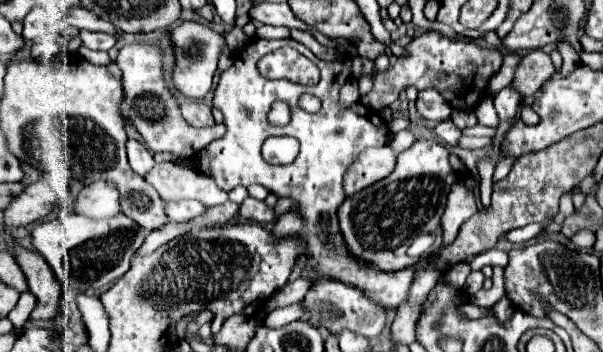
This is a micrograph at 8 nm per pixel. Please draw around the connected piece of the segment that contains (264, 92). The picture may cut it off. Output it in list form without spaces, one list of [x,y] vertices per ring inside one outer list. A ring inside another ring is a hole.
[[[292,38],[286,40],[250,40],[246,48],[234,58],[232,68],[228,68],[214,90],[214,106],[224,114],[226,134],[214,140],[208,148],[200,152],[200,170],[212,176],[218,188],[230,192],[234,186],[250,186],[260,184],[268,192],[276,194],[278,198],[292,198],[296,202],[294,210],[298,210],[300,218],[308,232],[302,236],[304,252],[316,262],[316,274],[322,278],[340,280],[364,296],[368,296],[376,306],[384,310],[398,310],[402,302],[410,296],[410,286],[420,270],[432,266],[440,250],[432,252],[426,260],[418,262],[416,266],[396,270],[396,272],[382,272],[372,264],[364,264],[360,258],[348,252],[346,240],[340,232],[338,224],[338,206],[344,202],[346,194],[342,188],[342,176],[346,168],[356,160],[360,150],[370,146],[384,146],[388,142],[388,124],[376,112],[364,104],[354,104],[348,110],[340,110],[338,94],[342,84],[350,76],[350,62],[344,58],[326,62],[316,58],[304,44],[298,44]],[[280,46],[292,46],[306,58],[310,58],[320,68],[320,82],[316,86],[302,86],[290,80],[268,80],[258,74],[256,62],[264,54],[272,52]],[[304,92],[310,92],[322,100],[322,110],[316,114],[308,114],[298,108],[296,98]],[[284,100],[290,106],[290,122],[286,126],[274,126],[268,122],[268,112],[272,110],[272,102]],[[268,136],[292,136],[300,142],[300,154],[292,164],[286,166],[272,166],[262,158],[262,144]]]

